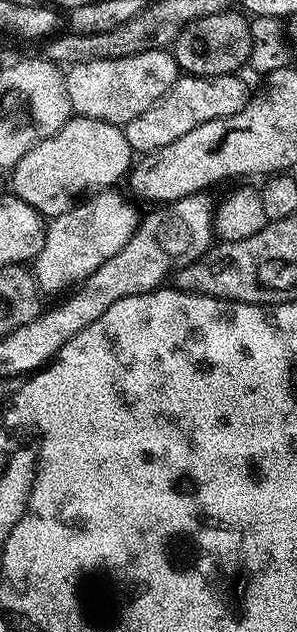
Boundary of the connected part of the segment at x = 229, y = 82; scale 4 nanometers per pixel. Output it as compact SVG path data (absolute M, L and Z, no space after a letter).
M187 74L177 75L174 86L145 110L138 114L138 118L130 118L128 124L123 125L126 134L126 142L130 142L133 153L155 154L170 142L178 142L182 134L190 134L198 126L206 122L214 122L222 118L230 118L238 114L248 105L250 87L243 80L243 75L233 74L230 76L189 76Z

